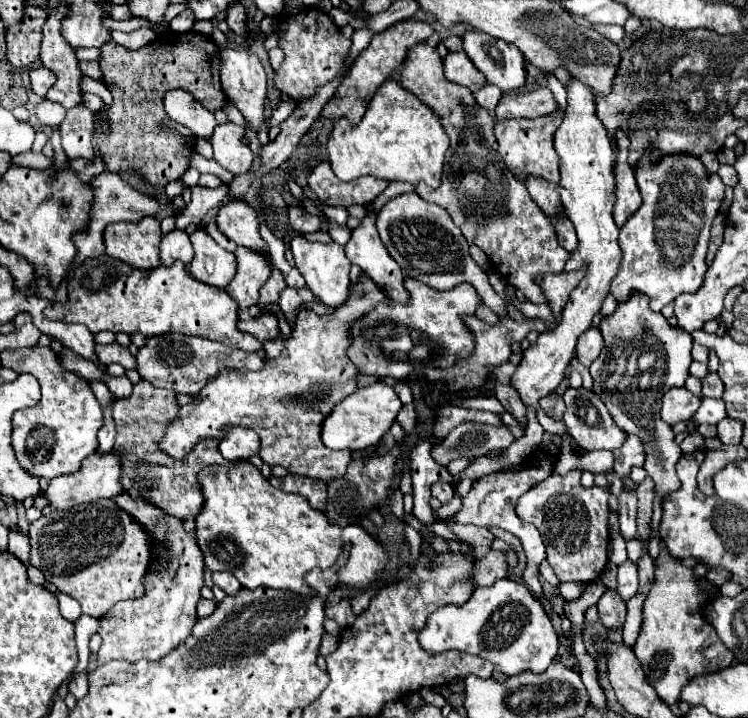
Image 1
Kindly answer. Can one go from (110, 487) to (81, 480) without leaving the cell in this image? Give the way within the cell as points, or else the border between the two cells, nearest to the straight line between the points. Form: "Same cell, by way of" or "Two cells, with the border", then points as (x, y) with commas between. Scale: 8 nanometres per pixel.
Same cell, by way of (95, 486)

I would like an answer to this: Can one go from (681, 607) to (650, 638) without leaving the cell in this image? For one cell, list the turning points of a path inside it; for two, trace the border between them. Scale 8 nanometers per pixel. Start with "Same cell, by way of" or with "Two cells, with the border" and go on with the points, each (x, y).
Same cell, by way of (657, 634)

